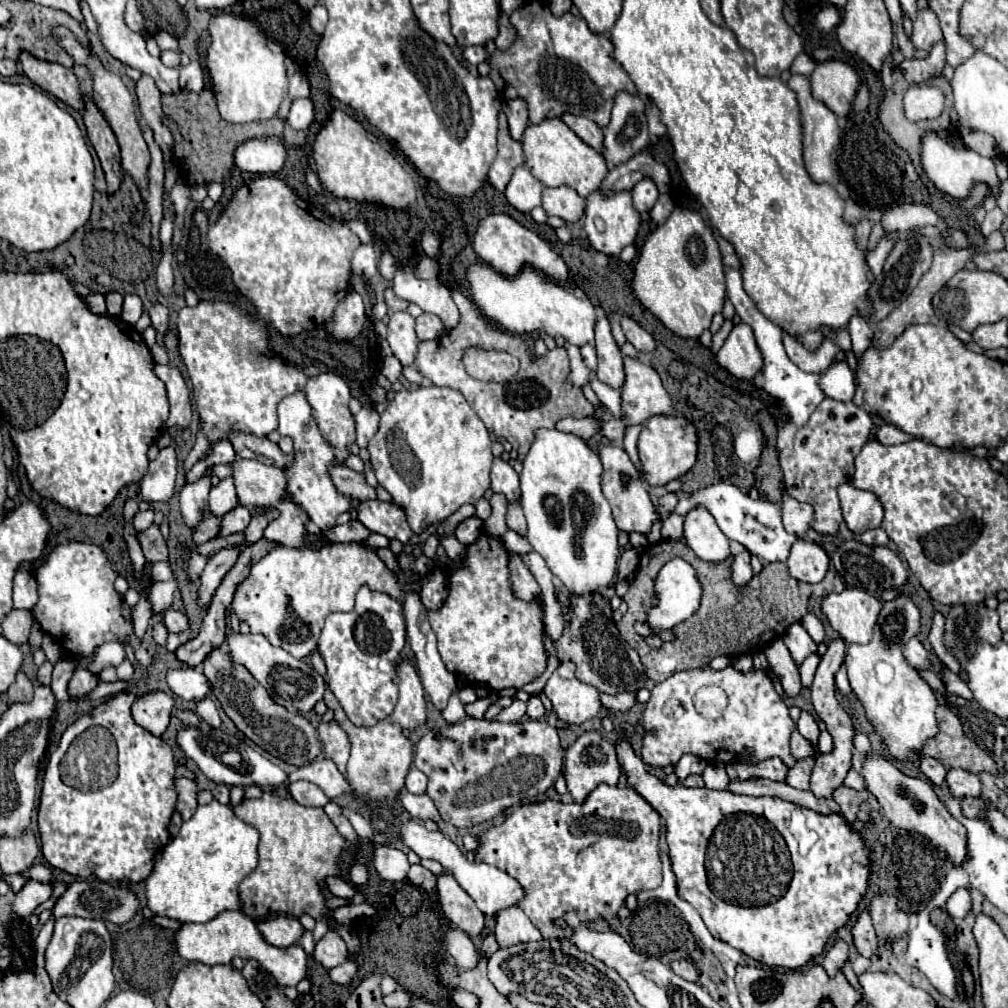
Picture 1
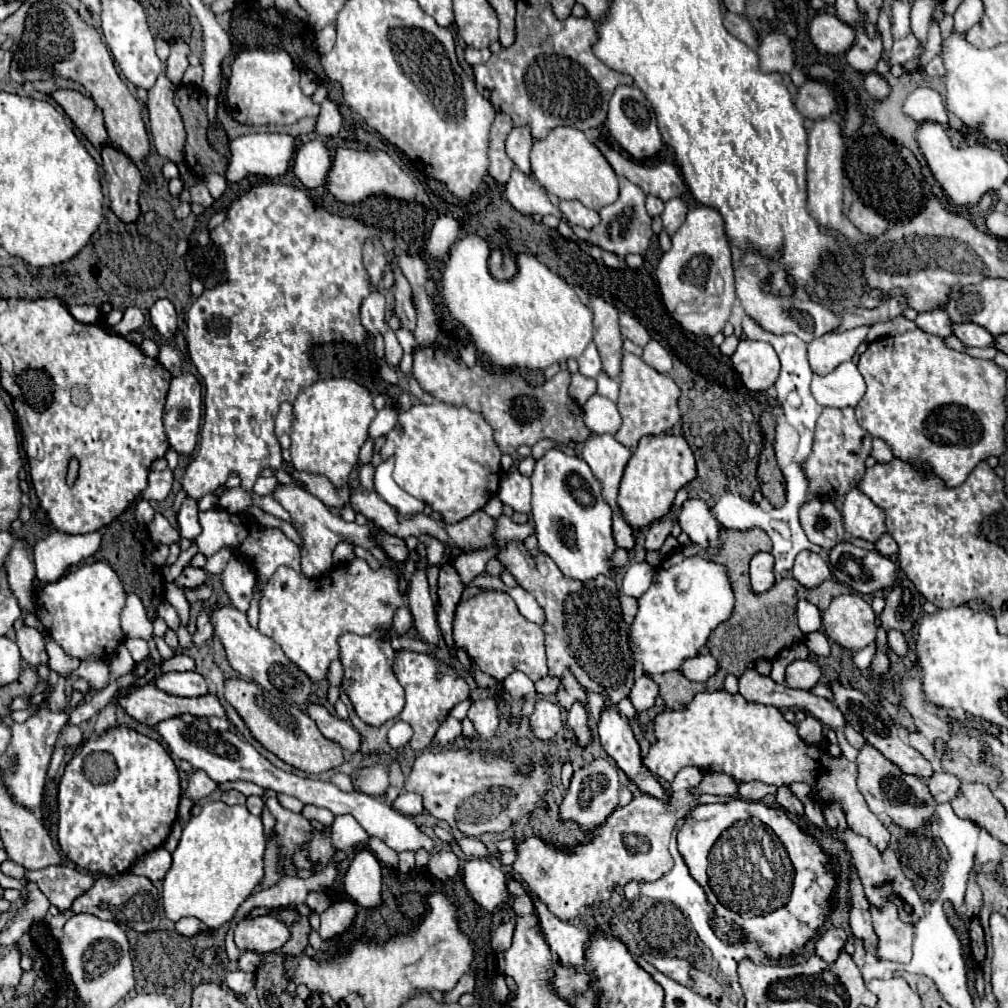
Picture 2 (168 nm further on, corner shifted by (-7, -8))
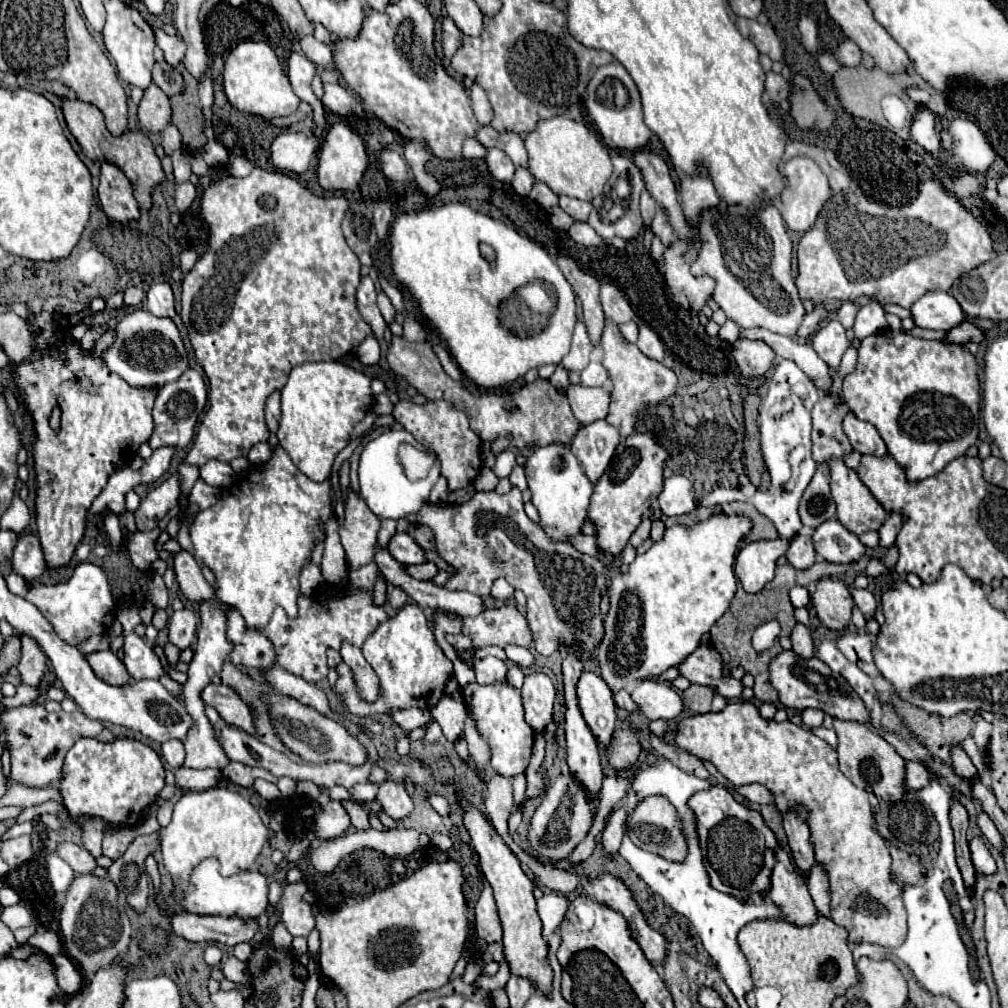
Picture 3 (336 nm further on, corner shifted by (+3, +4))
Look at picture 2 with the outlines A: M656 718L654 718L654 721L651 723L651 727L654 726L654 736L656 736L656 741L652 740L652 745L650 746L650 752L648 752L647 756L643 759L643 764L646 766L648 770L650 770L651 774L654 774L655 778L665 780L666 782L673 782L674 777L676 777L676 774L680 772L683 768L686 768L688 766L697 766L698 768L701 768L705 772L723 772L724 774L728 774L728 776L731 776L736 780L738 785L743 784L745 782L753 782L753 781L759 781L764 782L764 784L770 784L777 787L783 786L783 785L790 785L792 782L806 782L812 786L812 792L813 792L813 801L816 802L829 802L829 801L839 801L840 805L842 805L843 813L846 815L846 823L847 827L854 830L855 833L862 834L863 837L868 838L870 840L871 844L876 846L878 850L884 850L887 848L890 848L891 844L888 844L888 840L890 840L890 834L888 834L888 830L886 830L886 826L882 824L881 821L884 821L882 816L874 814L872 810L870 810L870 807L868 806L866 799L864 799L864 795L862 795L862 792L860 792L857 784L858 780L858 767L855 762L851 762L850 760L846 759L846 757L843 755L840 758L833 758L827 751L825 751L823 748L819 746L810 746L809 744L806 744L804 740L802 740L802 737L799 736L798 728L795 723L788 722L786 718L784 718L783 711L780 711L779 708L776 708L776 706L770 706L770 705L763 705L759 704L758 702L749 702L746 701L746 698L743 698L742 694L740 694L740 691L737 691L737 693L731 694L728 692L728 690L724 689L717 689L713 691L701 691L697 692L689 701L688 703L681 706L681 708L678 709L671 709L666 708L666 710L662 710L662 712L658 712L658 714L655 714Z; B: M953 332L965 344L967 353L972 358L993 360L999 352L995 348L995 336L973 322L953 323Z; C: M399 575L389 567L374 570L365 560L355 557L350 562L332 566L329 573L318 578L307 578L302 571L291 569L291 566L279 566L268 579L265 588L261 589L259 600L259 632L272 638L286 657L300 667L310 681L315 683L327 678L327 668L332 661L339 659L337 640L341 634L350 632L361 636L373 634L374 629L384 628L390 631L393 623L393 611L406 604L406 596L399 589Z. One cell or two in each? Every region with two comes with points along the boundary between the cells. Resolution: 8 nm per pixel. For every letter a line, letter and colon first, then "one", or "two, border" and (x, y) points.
A: one
B: two, border (966, 347), (968, 345), (975, 345), (977, 347), (987, 347), (989, 345), (994, 347)
C: one

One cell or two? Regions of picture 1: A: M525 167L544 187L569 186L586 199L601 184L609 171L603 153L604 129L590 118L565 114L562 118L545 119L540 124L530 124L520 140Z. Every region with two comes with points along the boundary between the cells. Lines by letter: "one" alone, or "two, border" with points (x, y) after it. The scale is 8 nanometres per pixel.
A: two, border (559, 118), (588, 145), (601, 153)

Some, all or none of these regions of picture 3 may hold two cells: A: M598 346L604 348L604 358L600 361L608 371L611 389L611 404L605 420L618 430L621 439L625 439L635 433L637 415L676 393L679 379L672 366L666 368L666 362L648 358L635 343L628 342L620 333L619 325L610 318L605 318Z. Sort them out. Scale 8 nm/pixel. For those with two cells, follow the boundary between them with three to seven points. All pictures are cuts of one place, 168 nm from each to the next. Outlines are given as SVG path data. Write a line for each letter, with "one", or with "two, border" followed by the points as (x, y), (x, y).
A: one

